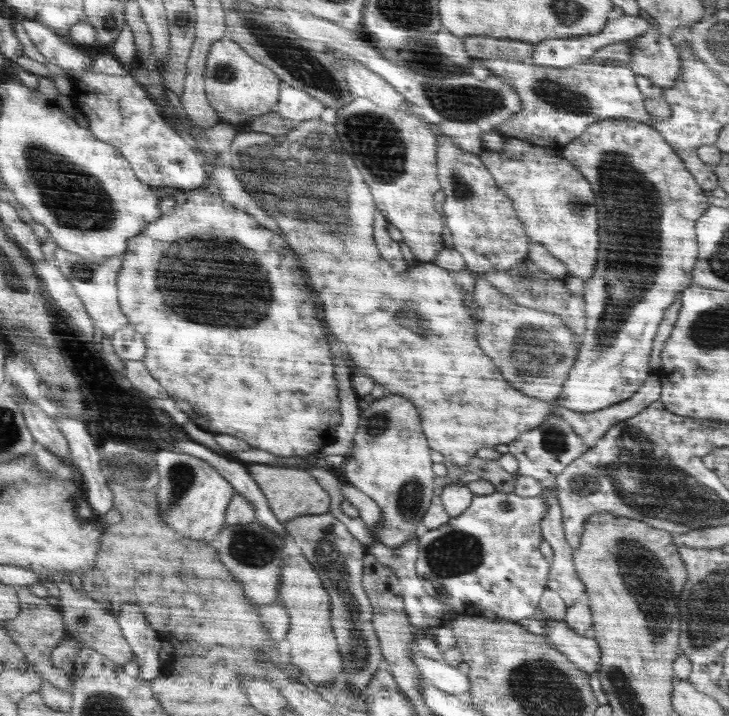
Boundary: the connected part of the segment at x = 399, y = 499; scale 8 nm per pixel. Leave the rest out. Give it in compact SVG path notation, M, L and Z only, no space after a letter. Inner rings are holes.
M391 394L381 400L365 401L362 406L354 444L341 467L348 484L379 504L383 520L374 530L375 537L378 543L395 551L410 539L416 539L414 528L422 522L432 504L435 480L430 448L426 444L420 413L407 398Z

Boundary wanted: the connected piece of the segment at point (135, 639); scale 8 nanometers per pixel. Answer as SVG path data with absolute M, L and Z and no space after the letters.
M126 603L120 610L120 615L116 617L125 639L129 641L137 656L141 668L137 678L141 681L152 681L160 676L162 663L159 656L163 654L162 638L148 624L140 605Z

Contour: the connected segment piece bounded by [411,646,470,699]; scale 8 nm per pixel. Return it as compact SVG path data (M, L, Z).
M416 646L411 647L411 659L422 678L432 683L432 686L448 694L468 698L469 678L457 666L452 666L445 660L432 660L424 656Z

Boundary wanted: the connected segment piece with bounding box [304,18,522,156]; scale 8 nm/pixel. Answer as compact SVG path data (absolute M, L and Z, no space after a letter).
M306 18L304 22L308 22L308 36L322 44L326 44L328 48L334 48L340 56L346 56L346 58L354 58L358 62L362 62L364 66L368 66L372 72L379 74L386 82L389 82L394 89L402 93L405 100L410 104L416 106L418 113L423 117L425 121L429 121L429 124L436 124L437 128L442 133L451 138L451 141L464 152L471 152L472 154L480 155L482 152L482 134L492 133L498 131L498 126L504 124L507 120L511 119L515 113L518 113L522 109L522 102L514 87L511 87L508 83L505 83L498 75L492 73L486 78L486 80L479 80L470 74L453 74L442 78L424 76L424 74L418 74L406 66L400 66L400 64L394 64L392 60L386 60L382 58L372 46L368 46L366 42L358 40L350 30L344 30L340 28L338 24L334 22L328 22L328 20L322 20L322 18Z

